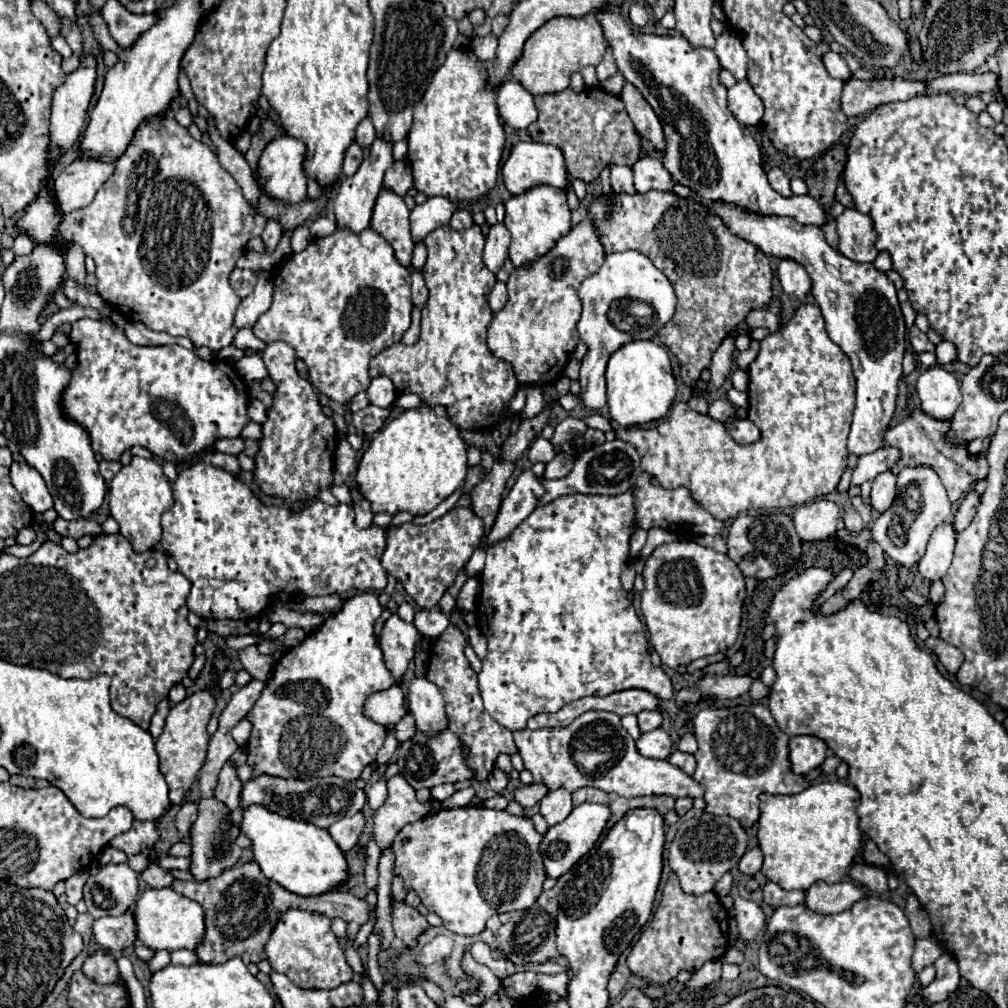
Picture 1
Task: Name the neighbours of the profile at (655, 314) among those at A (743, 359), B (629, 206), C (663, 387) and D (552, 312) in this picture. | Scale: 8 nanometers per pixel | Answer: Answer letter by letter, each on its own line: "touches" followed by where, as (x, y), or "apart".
A: apart
B: touches (661, 273)
C: touches (611, 355)
D: touches (579, 298)

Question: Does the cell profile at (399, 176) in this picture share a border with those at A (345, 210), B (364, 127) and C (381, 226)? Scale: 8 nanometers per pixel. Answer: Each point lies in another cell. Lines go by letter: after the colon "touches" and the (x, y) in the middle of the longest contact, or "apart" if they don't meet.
A: touches (385, 173)
B: apart
C: touches (393, 191)

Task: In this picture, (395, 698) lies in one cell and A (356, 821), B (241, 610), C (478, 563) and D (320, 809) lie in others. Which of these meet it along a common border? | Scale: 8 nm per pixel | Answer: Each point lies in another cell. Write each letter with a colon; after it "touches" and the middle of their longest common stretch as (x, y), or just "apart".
A: apart
B: apart
C: apart
D: apart

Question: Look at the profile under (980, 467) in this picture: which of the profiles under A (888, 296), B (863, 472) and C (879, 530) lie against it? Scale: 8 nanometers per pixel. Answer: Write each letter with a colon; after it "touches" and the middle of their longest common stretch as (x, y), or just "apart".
A: touches (883, 436)
B: touches (898, 457)
C: touches (935, 473)

